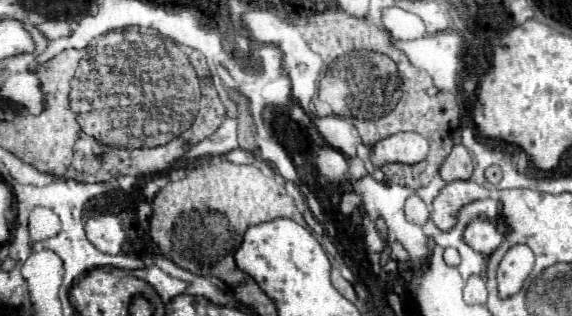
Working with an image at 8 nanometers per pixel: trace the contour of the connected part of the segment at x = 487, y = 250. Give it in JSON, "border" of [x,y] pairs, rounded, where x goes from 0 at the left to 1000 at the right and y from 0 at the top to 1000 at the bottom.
{"border":[[[836,684],[818,703],[808,753],[825,791],[857,810],[878,772],[881,741],[871,734],[871,696],[853,696],[850,684]]]}

